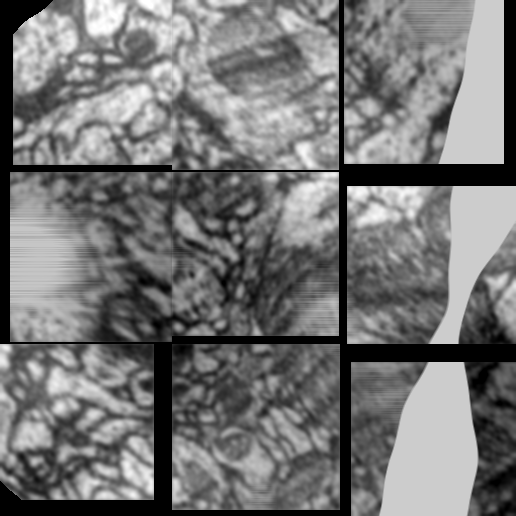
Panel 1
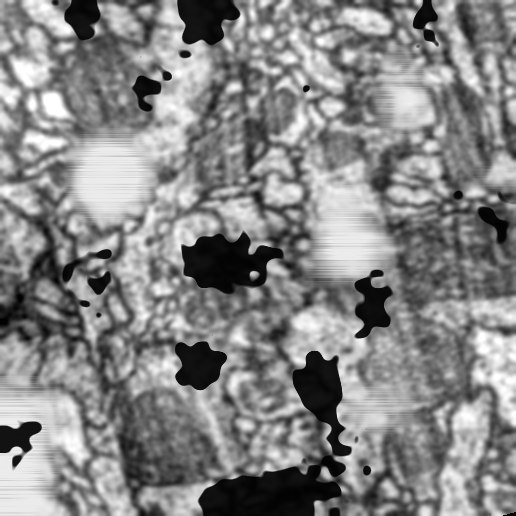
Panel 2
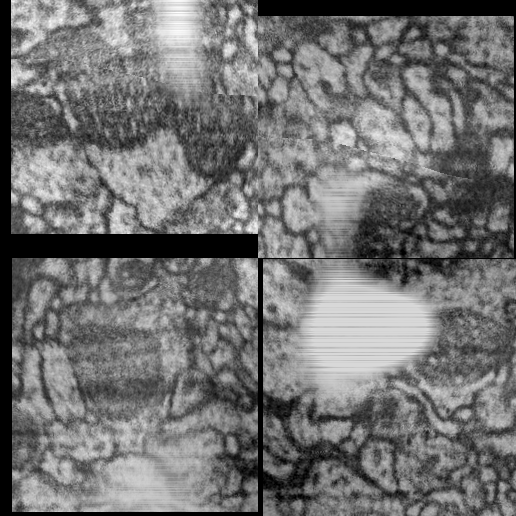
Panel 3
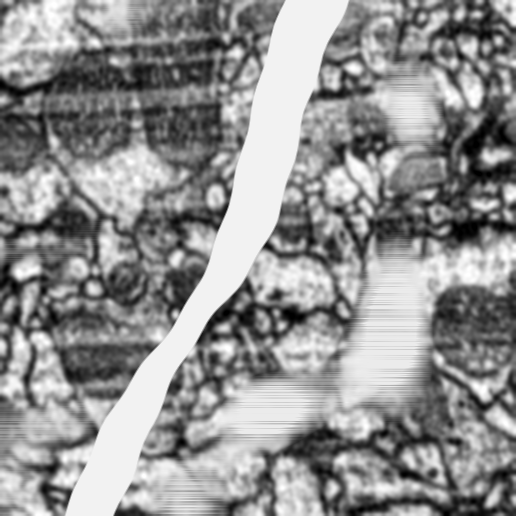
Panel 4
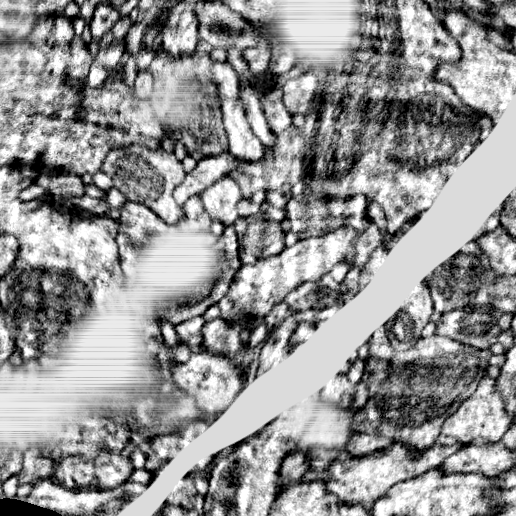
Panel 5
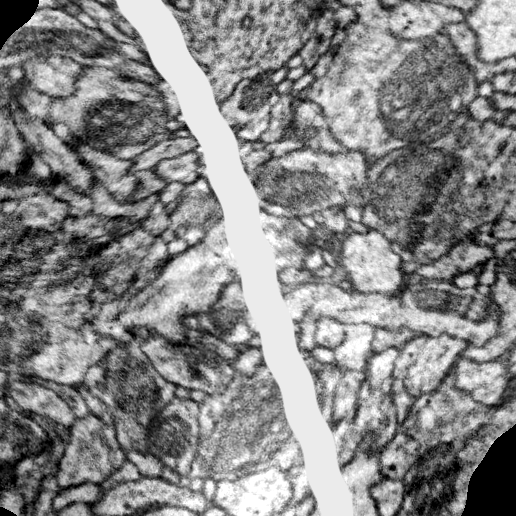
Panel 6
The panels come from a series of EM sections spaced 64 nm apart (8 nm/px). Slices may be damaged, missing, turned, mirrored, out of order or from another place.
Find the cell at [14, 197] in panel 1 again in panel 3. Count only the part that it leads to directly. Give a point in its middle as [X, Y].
[344, 394]

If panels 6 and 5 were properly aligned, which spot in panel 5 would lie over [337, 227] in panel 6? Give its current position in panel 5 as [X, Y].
[203, 339]

